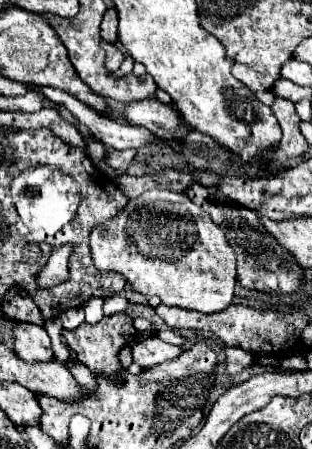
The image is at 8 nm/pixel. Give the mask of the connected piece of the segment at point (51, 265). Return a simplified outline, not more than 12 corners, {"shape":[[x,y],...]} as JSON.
{"shape":[[72,244],[52,250],[38,272],[38,288],[52,288],[70,278]]}

